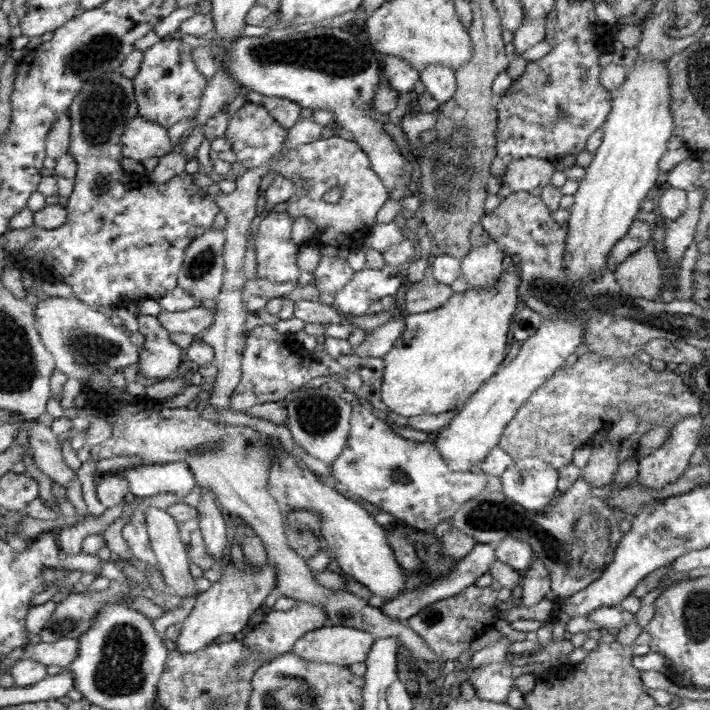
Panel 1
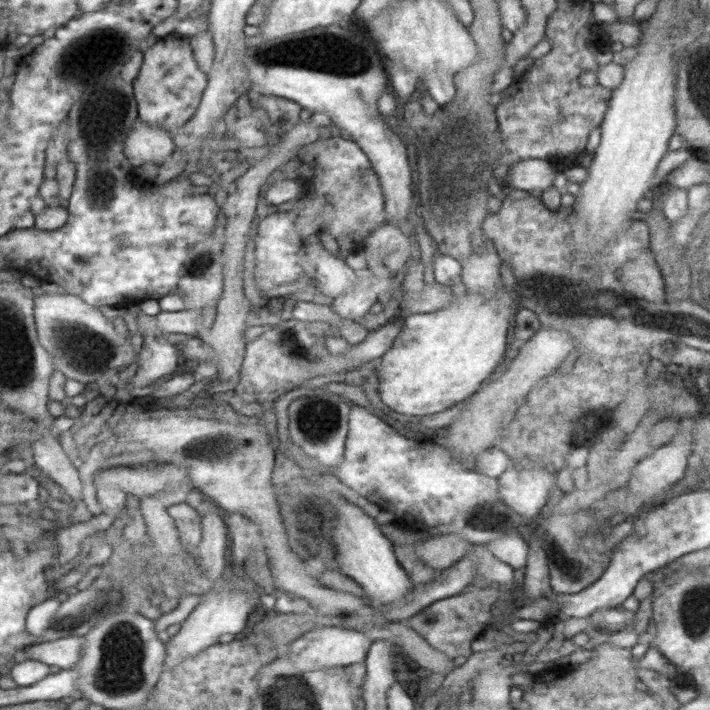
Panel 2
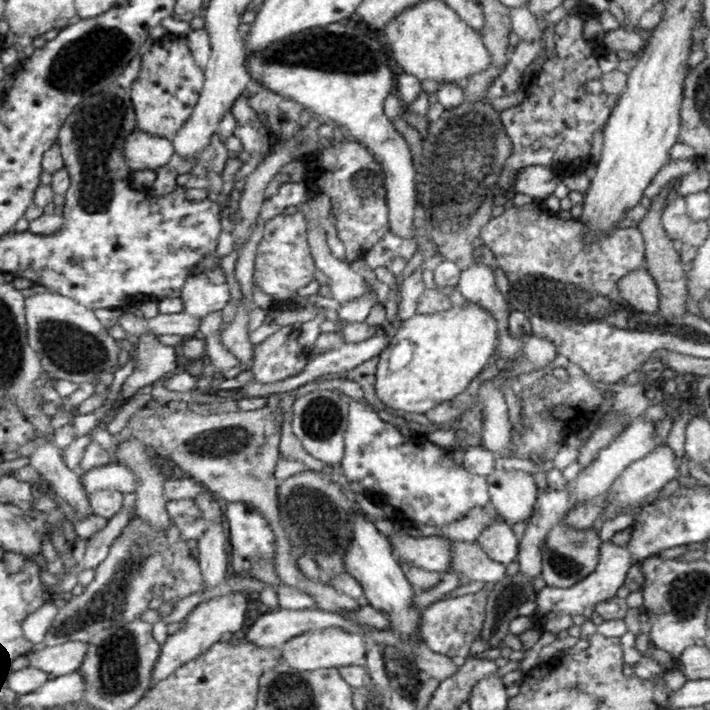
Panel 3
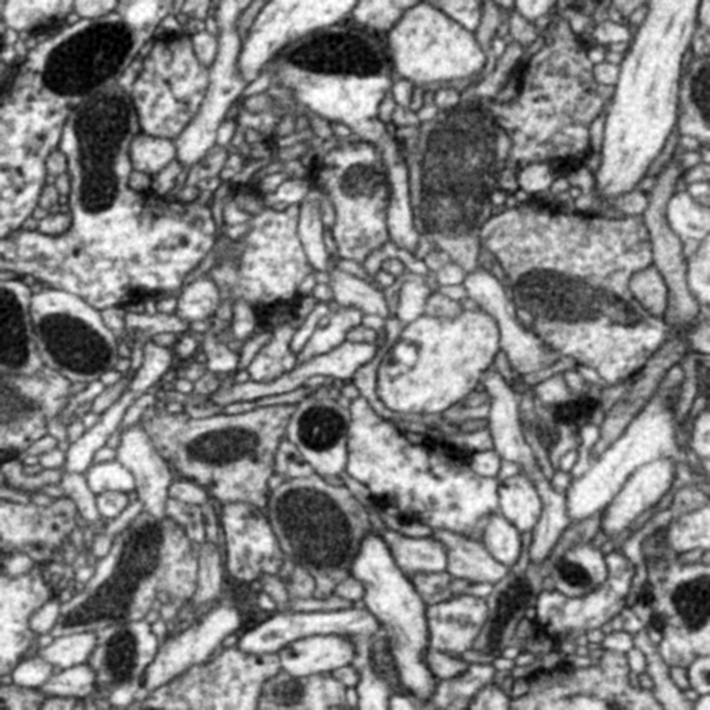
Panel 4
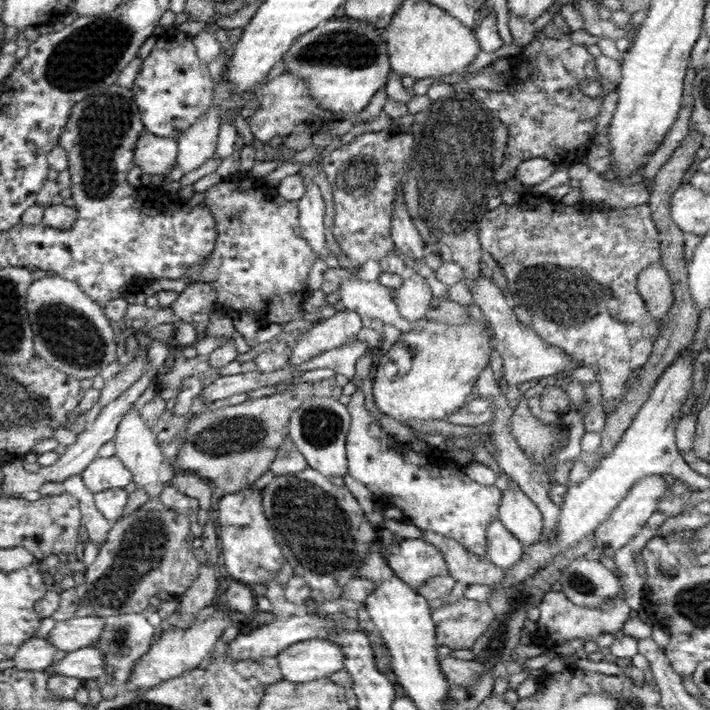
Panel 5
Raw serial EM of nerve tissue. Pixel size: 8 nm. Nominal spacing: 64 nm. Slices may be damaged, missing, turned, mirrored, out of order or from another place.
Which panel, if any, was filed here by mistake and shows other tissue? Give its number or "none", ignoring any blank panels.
none

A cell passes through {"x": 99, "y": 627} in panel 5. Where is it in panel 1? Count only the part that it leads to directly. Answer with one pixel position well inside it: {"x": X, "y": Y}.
{"x": 64, "y": 653}

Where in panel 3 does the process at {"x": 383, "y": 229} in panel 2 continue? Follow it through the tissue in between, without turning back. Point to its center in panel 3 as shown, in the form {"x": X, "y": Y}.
{"x": 391, "y": 246}

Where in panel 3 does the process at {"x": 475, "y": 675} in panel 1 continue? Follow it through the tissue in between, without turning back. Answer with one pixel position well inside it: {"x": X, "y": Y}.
{"x": 486, "y": 696}

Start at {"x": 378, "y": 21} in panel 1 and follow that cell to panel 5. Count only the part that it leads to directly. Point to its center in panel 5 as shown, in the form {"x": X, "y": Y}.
{"x": 425, "y": 42}

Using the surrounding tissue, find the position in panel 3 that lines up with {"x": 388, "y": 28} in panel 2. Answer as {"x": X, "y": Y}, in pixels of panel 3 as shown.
{"x": 393, "y": 28}

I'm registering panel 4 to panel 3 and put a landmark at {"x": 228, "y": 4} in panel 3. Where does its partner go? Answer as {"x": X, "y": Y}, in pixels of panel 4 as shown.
{"x": 232, "y": 5}

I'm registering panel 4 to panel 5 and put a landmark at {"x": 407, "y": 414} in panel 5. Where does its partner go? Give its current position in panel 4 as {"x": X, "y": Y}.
{"x": 411, "y": 409}

